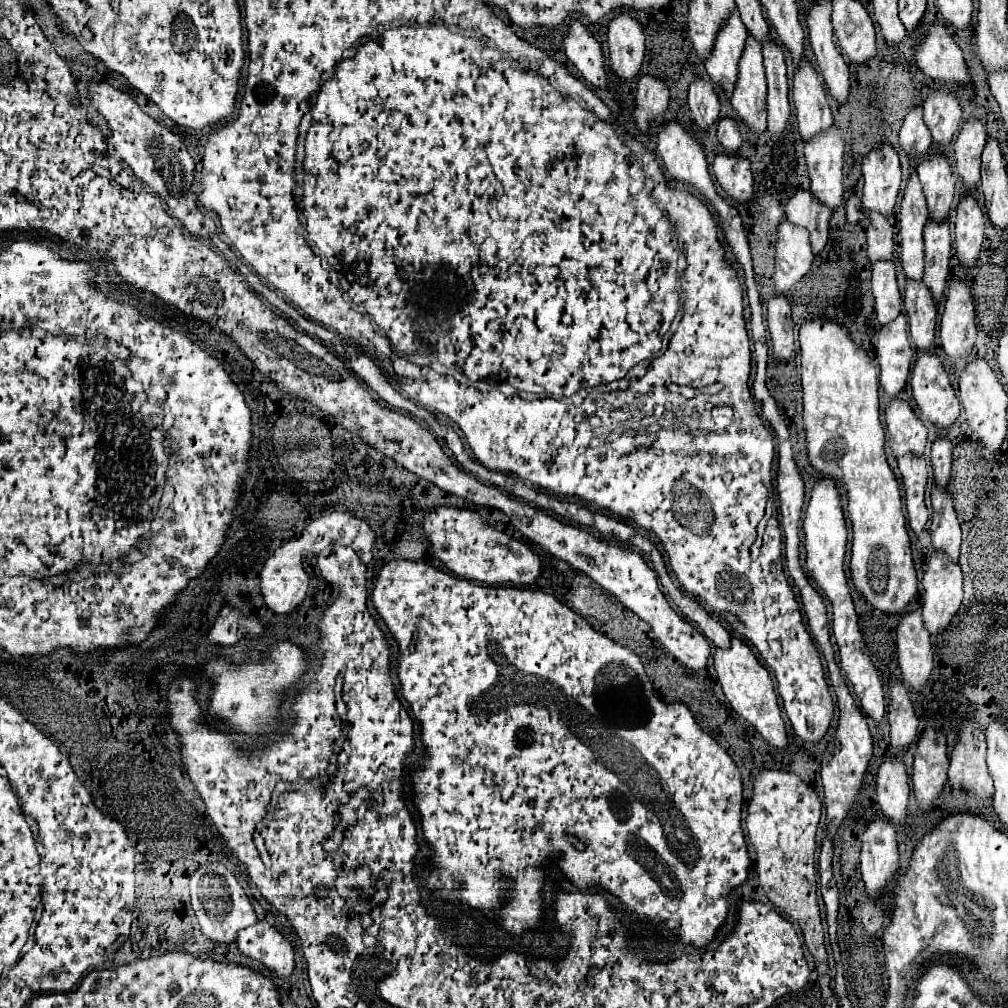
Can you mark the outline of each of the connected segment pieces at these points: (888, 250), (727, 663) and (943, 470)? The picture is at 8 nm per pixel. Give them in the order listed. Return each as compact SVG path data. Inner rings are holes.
M862 205L858 207L860 211L864 211L870 219L868 223L868 229L866 229L866 237L868 237L868 257L870 257L870 263L878 261L878 259L892 259L892 237L894 237L894 231L892 231L892 225L890 221L880 215L880 213L872 213L872 211L866 211Z
M732 637L732 647L728 649L716 649L714 653L714 667L722 685L722 691L726 699L730 701L730 707L742 715L772 747L784 749L786 747L786 729L784 721L778 709L778 699L774 693L774 685L770 679L770 673L760 665L752 649L738 637Z
M942 435L932 443L932 469L934 469L934 479L936 485L946 487L948 479L950 479L950 471L952 471L952 441Z

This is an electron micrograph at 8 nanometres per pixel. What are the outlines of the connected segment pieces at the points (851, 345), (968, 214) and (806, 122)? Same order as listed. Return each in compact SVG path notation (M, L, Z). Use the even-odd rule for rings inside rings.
M814 317L800 327L800 357L802 357L802 391L804 391L804 427L808 457L814 469L824 477L842 481L848 491L848 515L852 519L852 581L864 599L886 613L900 613L918 593L916 569L912 563L910 537L902 513L898 481L886 461L884 427L880 423L878 405L878 371L870 353L856 345L848 331L824 317Z
M966 193L958 207L956 207L956 221L954 221L954 239L958 249L958 259L964 269L976 265L982 239L984 239L984 213L980 203Z
M806 57L800 59L798 69L794 71L792 99L796 107L800 135L804 141L808 137L814 137L822 129L832 127L834 119L832 119L830 105L826 101L822 79Z

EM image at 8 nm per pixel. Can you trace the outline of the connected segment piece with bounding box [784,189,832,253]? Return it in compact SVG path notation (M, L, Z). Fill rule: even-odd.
M798 189L784 207L786 217L796 223L804 225L810 231L810 243L814 253L820 253L828 241L828 223L832 211L820 203L810 189Z

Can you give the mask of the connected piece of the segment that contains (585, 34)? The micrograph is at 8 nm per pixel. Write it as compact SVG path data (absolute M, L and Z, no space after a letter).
M578 19L570 21L570 29L564 35L564 49L566 49L568 59L576 65L576 69L582 73L582 77L590 85L600 87L600 89L610 87L600 43Z

